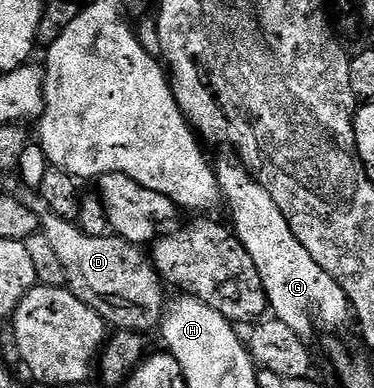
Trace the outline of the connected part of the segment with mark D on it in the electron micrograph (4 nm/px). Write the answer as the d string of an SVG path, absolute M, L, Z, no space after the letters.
M36 199L31 202L35 213L40 214L40 228L50 239L62 267L66 267L67 288L82 299L82 303L89 305L94 312L109 326L120 331L145 331L161 324L166 312L166 300L164 301L165 282L160 280L160 274L156 266L146 256L145 250L138 245L131 245L126 239L115 235L109 235L102 239L94 239L94 235L86 235L75 221L63 221L53 213L45 211L43 201Z

